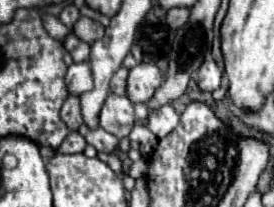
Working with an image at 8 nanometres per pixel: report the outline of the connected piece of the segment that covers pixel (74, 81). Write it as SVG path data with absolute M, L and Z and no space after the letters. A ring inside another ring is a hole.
M75 62L69 66L67 76L65 76L67 88L71 94L83 94L93 88L93 76L91 76L91 66L89 62Z

